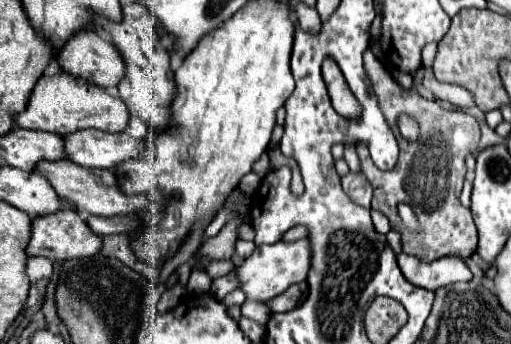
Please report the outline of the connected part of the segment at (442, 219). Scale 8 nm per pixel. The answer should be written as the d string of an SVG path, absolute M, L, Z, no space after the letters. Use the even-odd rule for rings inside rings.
M370 50L364 52L364 70L366 70L368 80L372 82L372 90L378 98L378 106L400 144L400 166L396 166L390 172L382 172L380 168L376 168L376 164L372 164L370 160L368 148L362 148L362 142L356 144L356 152L360 158L360 166L362 166L360 170L374 188L372 208L382 210L388 216L392 228L400 232L402 250L406 254L418 256L422 262L432 262L446 254L472 254L476 250L478 236L476 236L476 226L474 226L470 208L464 208L460 204L460 192L462 192L462 184L466 176L464 156L476 152L478 142L480 142L480 128L476 126L476 118L472 118L466 112L444 110L436 102L430 102L422 98L420 94L412 94L404 90L400 84L392 80L392 76L384 70L384 66L376 60L376 56ZM400 114L410 114L420 124L424 126L428 124L428 130L424 132L432 140L438 138L438 152L440 152L438 158L436 158L436 142L432 142L430 146L430 142L420 142L420 140L408 142L400 136L396 128L396 118ZM400 202L406 202L412 206L412 210L416 212L422 224L422 234L414 236L402 226L398 212L396 212L396 206Z

